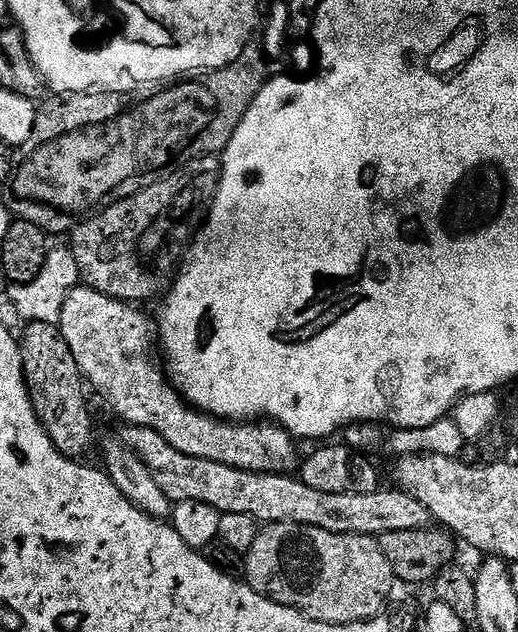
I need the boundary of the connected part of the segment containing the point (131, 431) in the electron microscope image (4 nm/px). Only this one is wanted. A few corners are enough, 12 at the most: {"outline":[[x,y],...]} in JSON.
{"outline":[[127,425],[164,496],[259,524],[337,534],[425,530],[404,490],[320,492],[176,452]]}

